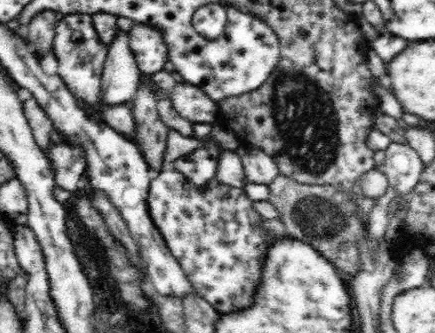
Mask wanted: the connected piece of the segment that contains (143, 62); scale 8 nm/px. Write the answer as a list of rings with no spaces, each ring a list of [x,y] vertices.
[[[134,24],[128,32],[128,46],[142,75],[162,71],[169,60],[164,35],[148,24]]]

